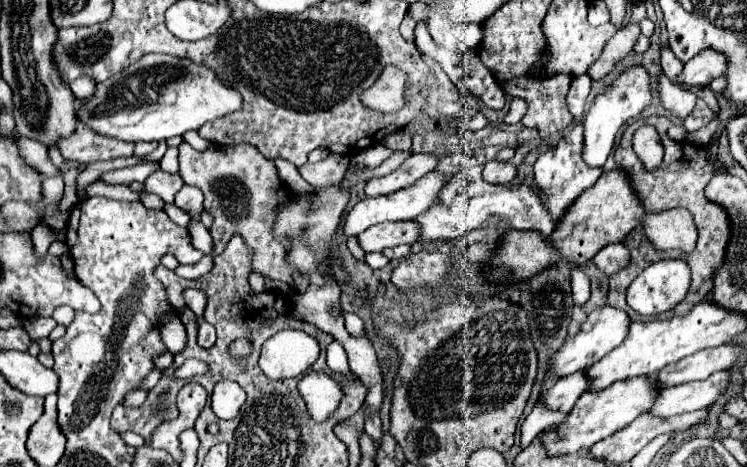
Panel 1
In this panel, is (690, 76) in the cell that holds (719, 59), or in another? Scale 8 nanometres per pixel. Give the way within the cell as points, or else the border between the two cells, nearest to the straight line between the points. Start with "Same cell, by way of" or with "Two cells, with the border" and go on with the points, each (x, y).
Same cell, by way of (690, 73)

